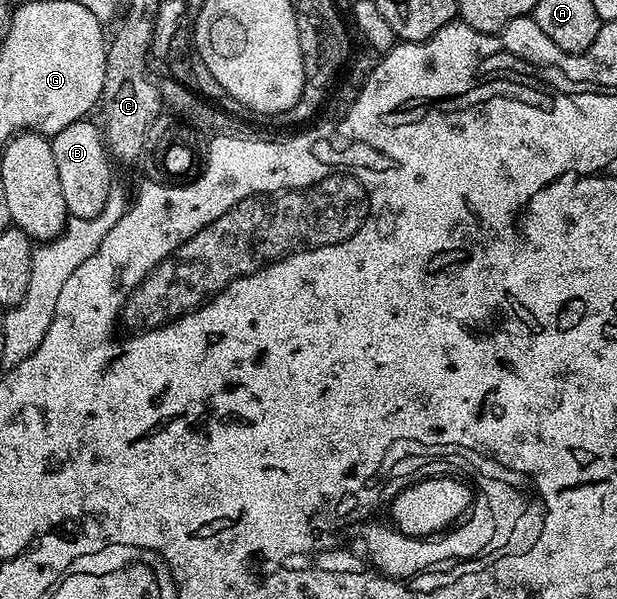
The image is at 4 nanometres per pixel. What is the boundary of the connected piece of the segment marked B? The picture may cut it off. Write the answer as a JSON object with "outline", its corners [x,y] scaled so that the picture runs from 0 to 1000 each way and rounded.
{"outline":[[[136,197],[113,205],[104,217],[86,227],[83,249],[91,272],[92,290],[97,292],[99,321],[104,326],[107,351],[113,362],[154,364],[170,347],[170,337],[180,327],[180,272],[172,250],[172,239],[159,214]]]}

